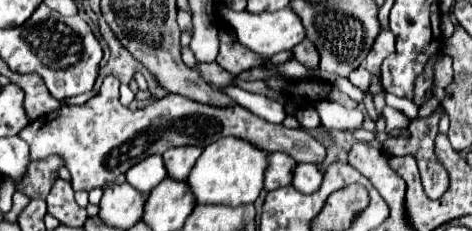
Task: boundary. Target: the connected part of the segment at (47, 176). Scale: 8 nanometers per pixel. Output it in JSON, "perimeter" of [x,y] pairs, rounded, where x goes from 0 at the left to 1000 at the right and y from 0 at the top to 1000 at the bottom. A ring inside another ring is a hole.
{"perimeter":[[[104,675],[95,693],[78,693],[61,710],[61,745],[53,753],[53,779],[44,779],[40,831],[57,840],[61,857],[87,857],[95,866],[112,788],[125,771],[125,727],[133,719],[133,684]]]}

